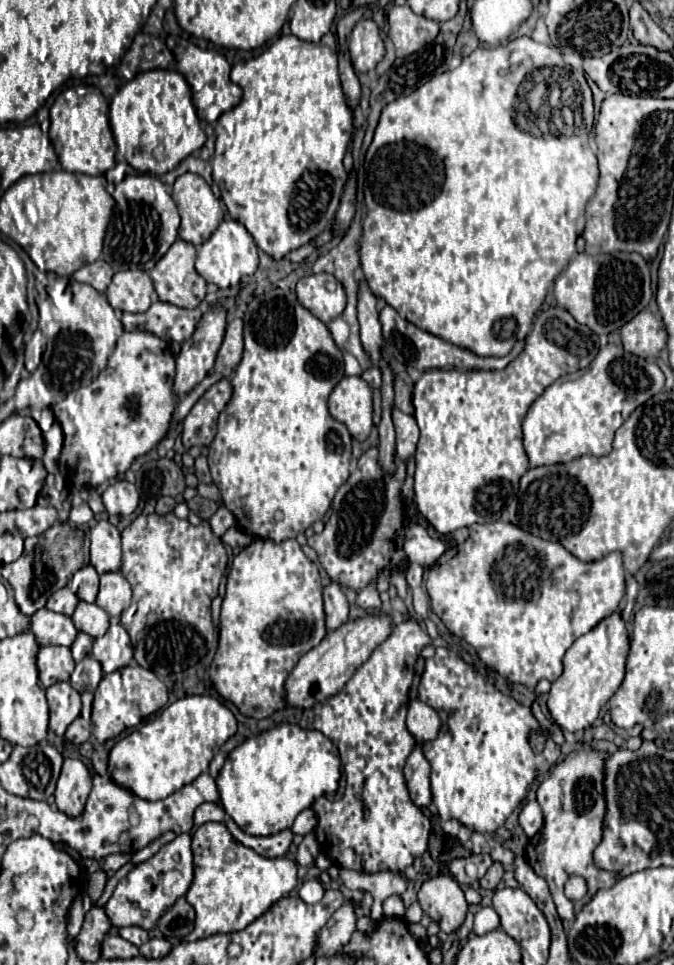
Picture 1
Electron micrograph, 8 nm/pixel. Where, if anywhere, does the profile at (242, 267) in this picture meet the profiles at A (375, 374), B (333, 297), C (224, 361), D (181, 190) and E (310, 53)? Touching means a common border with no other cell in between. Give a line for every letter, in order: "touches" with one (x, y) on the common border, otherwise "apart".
A: apart
B: apart
C: apart
D: touches (213, 232)
E: touches (247, 230)

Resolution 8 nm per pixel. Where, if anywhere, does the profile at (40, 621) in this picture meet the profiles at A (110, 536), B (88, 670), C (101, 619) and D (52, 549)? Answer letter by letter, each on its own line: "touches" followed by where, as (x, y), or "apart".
A: apart
B: apart
C: touches (74, 625)
D: touches (37, 610)

